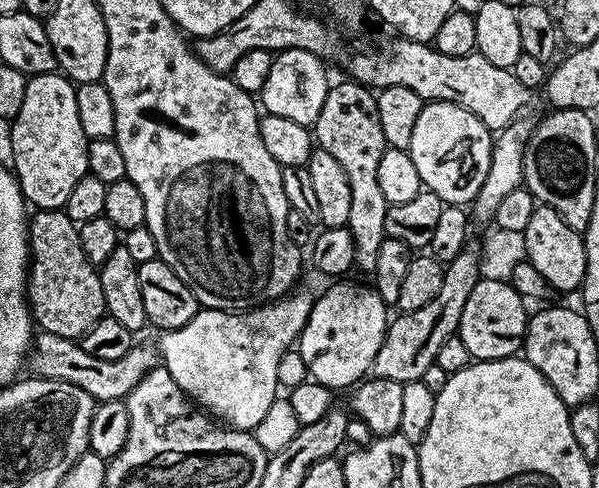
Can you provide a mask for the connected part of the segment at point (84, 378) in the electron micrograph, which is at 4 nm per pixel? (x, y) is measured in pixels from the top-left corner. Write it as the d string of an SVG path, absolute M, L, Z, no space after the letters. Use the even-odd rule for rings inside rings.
M39 332L34 335L29 351L29 366L35 369L32 371L38 377L77 384L77 388L85 388L85 392L89 392L96 403L126 399L127 394L133 392L133 388L137 388L143 377L160 362L159 347L154 341L136 341L129 352L121 356L121 360L100 360L98 356L89 356L89 352L85 352L85 348L81 348L76 339Z

